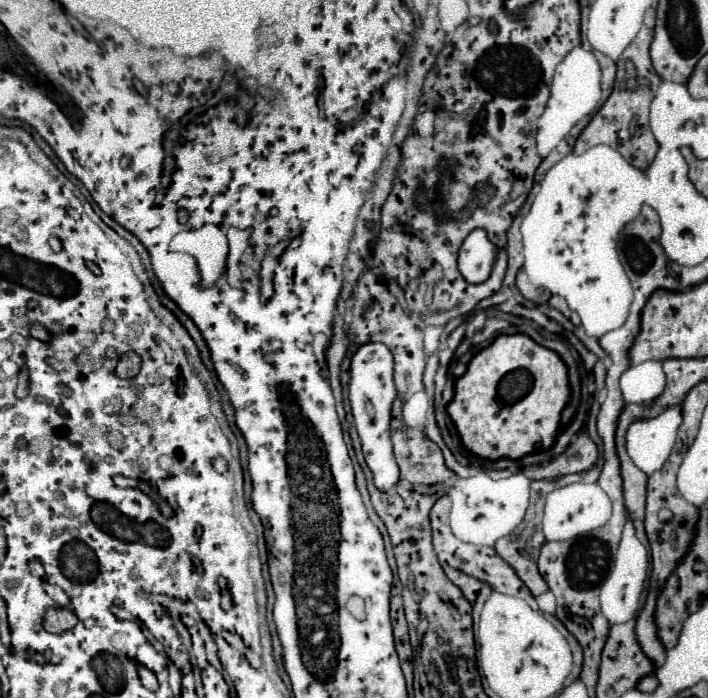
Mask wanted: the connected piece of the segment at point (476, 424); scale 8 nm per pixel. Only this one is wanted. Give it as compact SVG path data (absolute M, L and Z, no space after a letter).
M501 335L489 347L479 351L467 365L467 371L455 383L453 401L447 405L447 413L453 419L463 445L483 459L521 459L533 451L535 445L549 449L555 443L561 411L569 399L567 367L561 357L537 345L527 335Z

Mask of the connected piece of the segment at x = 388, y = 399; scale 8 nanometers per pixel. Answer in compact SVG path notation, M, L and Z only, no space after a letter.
M363 345L351 359L351 379L349 379L348 398L351 411L355 417L355 427L361 437L361 447L365 461L375 477L375 487L387 493L399 481L399 467L393 459L391 437L389 437L389 421L391 421L391 405L397 397L395 381L393 381L393 355L381 345Z

